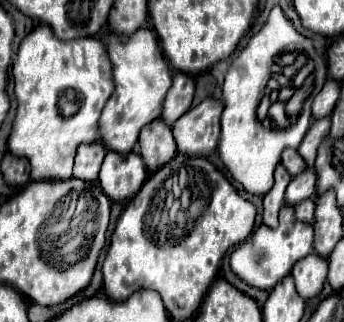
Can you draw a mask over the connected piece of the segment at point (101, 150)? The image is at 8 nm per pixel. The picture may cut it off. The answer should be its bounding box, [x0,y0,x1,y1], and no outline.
[74,143,106,183]

